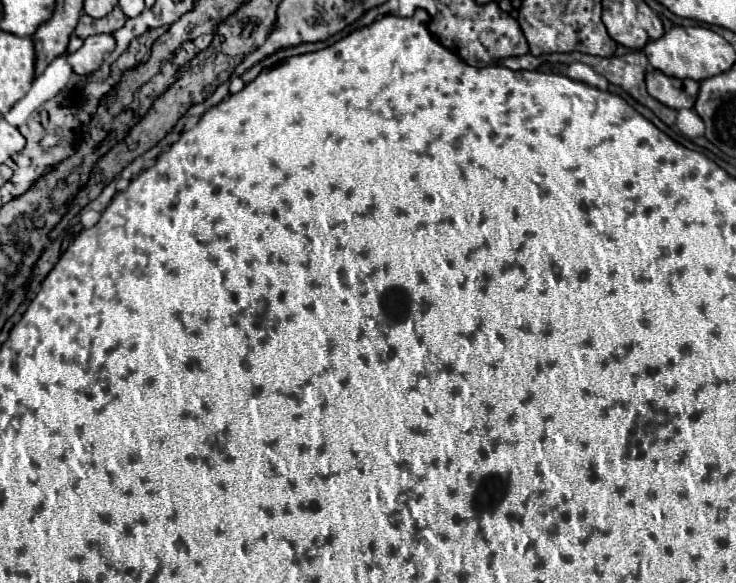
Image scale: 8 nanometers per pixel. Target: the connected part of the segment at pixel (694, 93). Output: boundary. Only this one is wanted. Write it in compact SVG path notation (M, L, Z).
M660 70L646 72L646 88L652 98L660 100L662 104L680 110L680 108L692 108L698 98L700 84L696 80L680 80L666 76Z

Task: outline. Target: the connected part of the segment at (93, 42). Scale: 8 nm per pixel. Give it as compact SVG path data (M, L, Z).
M96 34L88 36L80 50L68 56L70 66L76 74L92 74L100 68L106 54L110 54L116 46L116 40L112 34Z

